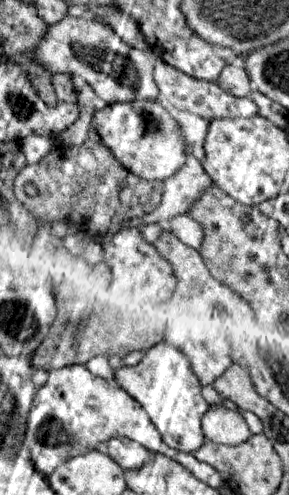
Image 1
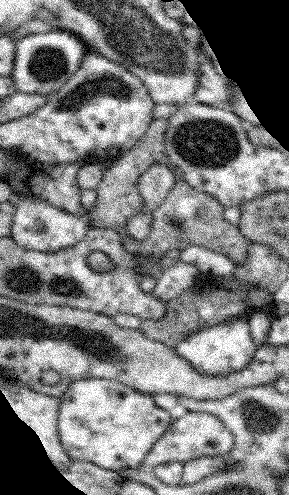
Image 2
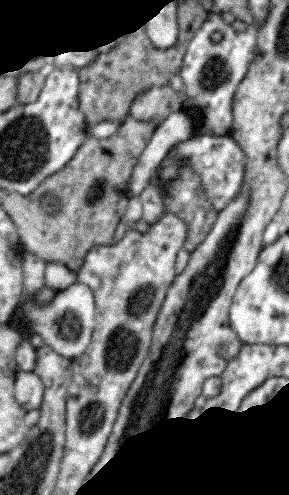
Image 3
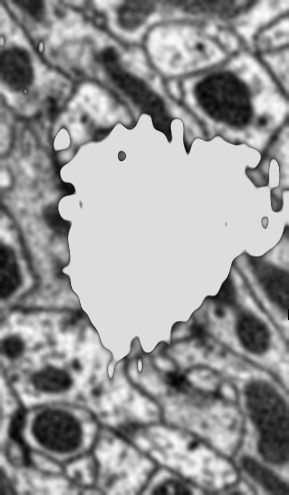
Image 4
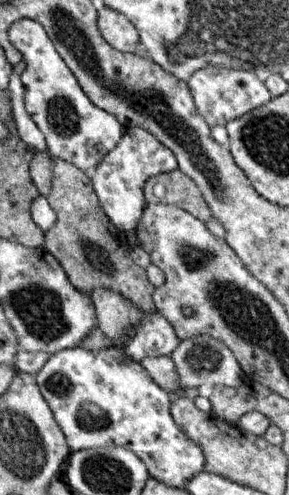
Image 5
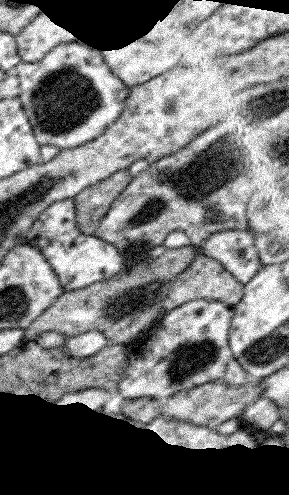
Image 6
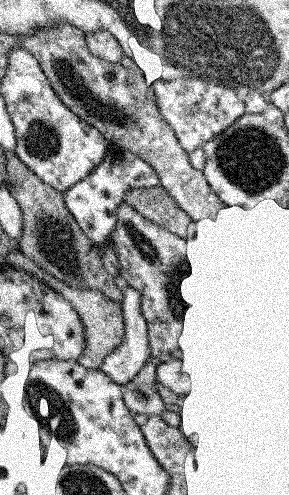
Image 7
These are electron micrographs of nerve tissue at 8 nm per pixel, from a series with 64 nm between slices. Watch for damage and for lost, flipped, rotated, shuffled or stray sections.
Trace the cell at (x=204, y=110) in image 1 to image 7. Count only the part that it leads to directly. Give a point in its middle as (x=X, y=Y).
(x=197, y=110)

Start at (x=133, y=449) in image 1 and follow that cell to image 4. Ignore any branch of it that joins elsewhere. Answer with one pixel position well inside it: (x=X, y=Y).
(x=169, y=447)

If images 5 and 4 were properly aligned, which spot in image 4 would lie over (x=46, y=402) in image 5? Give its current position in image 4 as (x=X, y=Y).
(x=0, y=358)

